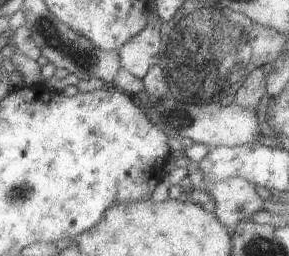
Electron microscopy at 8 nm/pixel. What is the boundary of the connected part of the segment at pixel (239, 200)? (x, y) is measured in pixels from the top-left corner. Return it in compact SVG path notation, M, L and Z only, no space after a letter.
M199 170L189 173L188 177L193 189L205 189L213 195L216 202L215 216L229 229L263 210L264 200L259 197L255 186L244 178L231 177L209 184Z

